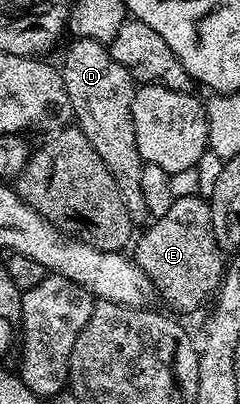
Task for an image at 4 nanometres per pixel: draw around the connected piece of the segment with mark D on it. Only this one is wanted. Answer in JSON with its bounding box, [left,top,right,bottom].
[60,37,148,222]

